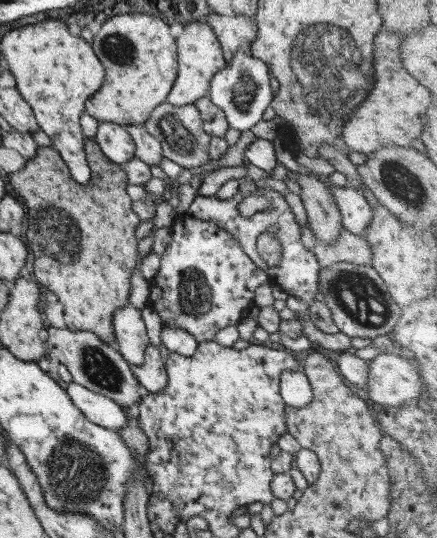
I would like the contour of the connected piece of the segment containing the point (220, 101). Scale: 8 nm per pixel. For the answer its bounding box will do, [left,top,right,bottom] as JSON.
[208,48,273,130]

